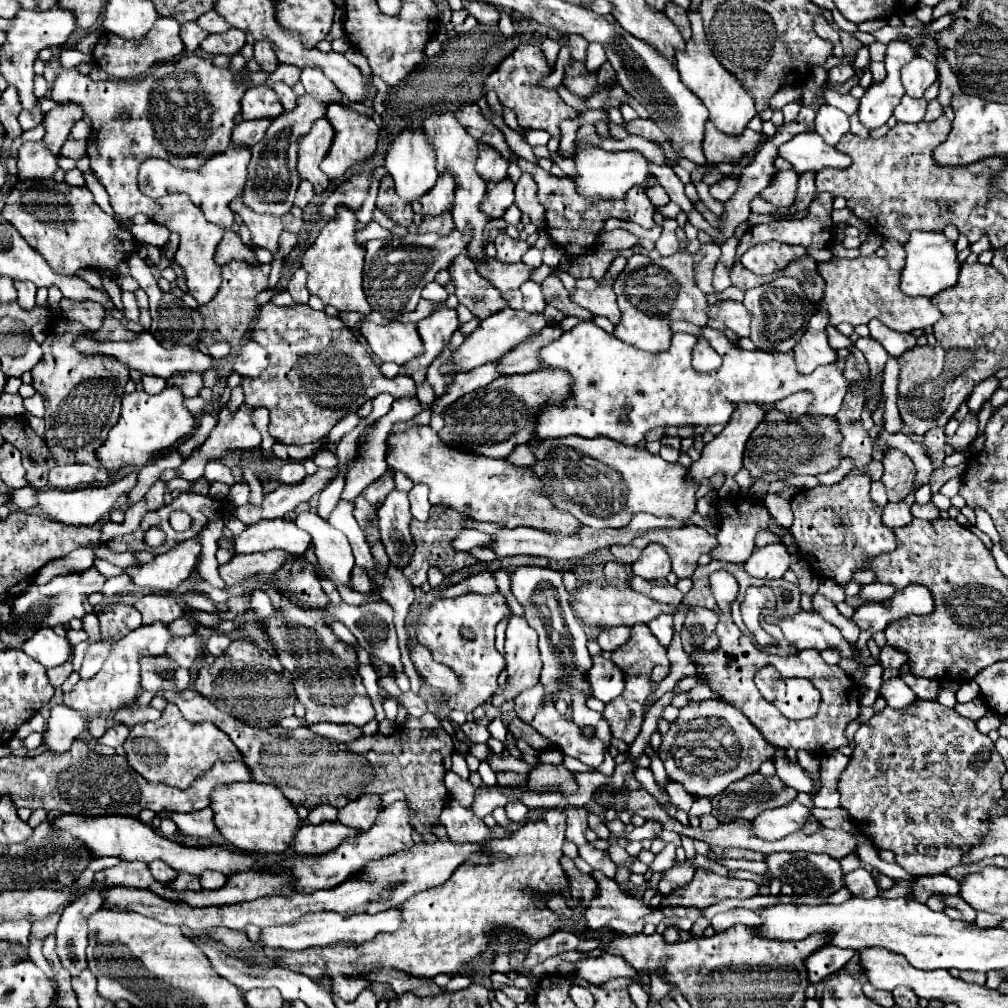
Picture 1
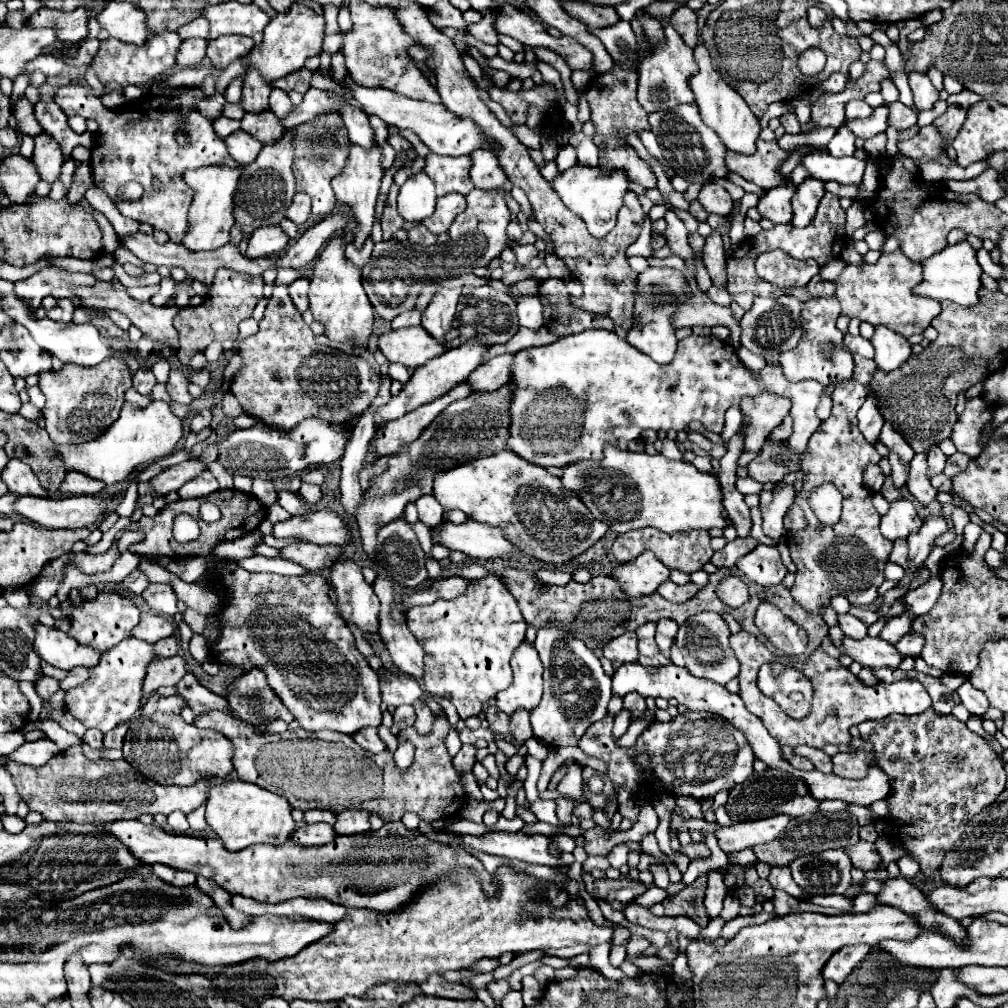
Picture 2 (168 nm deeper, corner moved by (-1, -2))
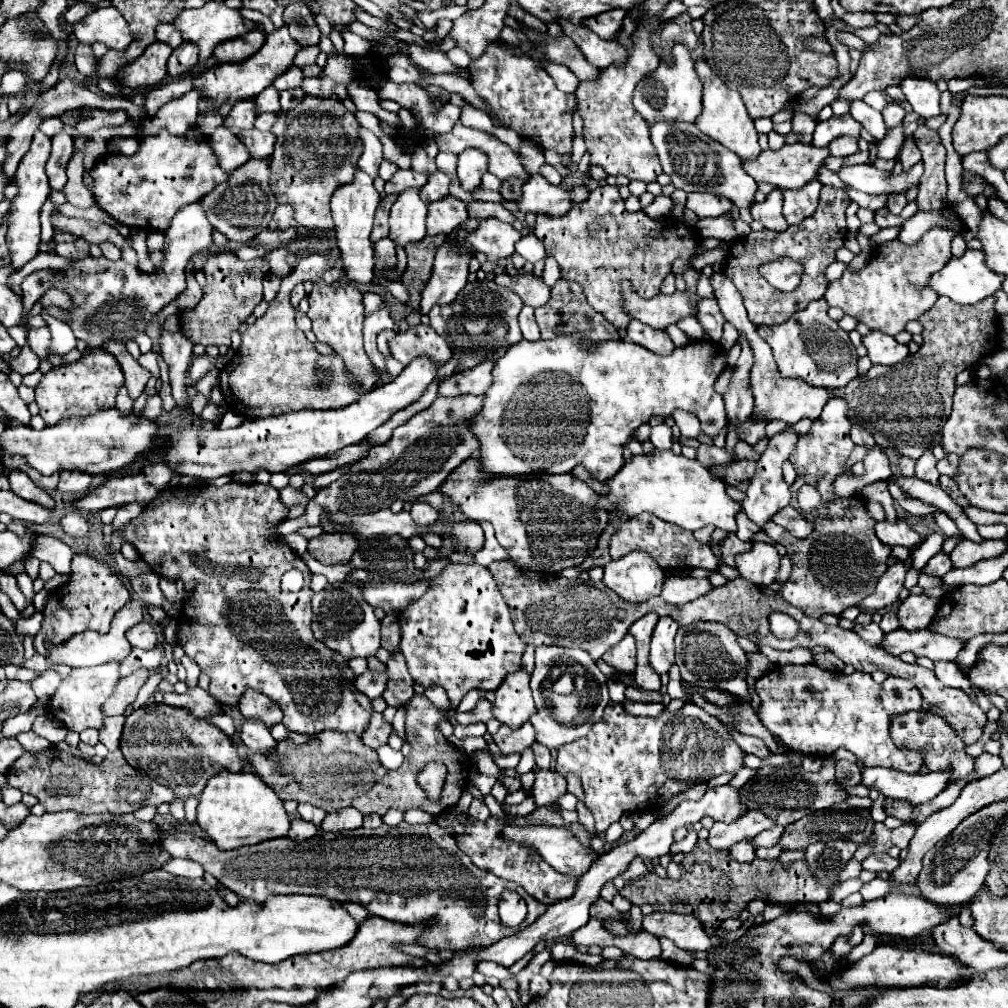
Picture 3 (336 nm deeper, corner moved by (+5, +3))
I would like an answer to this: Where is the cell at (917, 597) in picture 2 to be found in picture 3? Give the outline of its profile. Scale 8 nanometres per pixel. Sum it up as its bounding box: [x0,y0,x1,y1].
[922,553,952,579]

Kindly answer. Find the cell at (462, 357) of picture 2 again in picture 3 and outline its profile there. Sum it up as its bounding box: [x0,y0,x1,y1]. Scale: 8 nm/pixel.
[166,357,440,485]

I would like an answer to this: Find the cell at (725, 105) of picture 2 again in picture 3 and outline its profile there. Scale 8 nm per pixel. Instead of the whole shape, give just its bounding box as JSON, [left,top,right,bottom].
[696,59,760,159]

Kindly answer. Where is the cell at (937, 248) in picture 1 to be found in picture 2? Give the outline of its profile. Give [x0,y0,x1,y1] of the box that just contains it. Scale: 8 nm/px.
[914,240,982,306]

